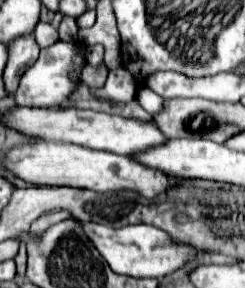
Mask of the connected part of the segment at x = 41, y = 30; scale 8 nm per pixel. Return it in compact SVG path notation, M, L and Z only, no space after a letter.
M41 20L34 31L35 39L41 49L47 48L59 40L58 31L48 23Z

